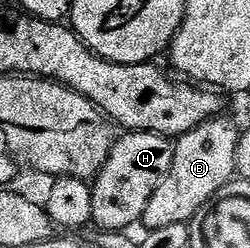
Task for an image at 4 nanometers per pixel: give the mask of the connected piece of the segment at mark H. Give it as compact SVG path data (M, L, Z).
M130 131L118 137L111 156L91 182L92 225L102 231L128 231L144 219L147 204L174 162L174 143L161 134Z

